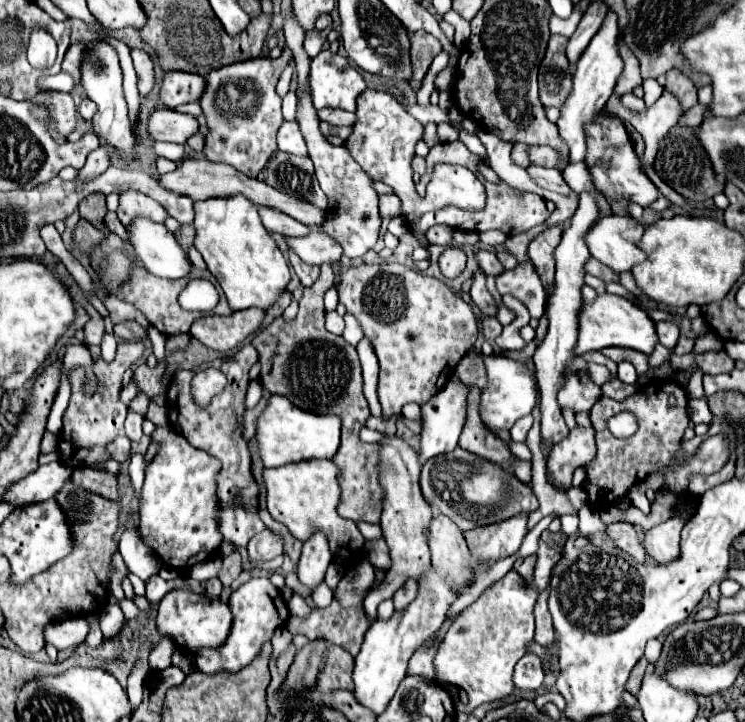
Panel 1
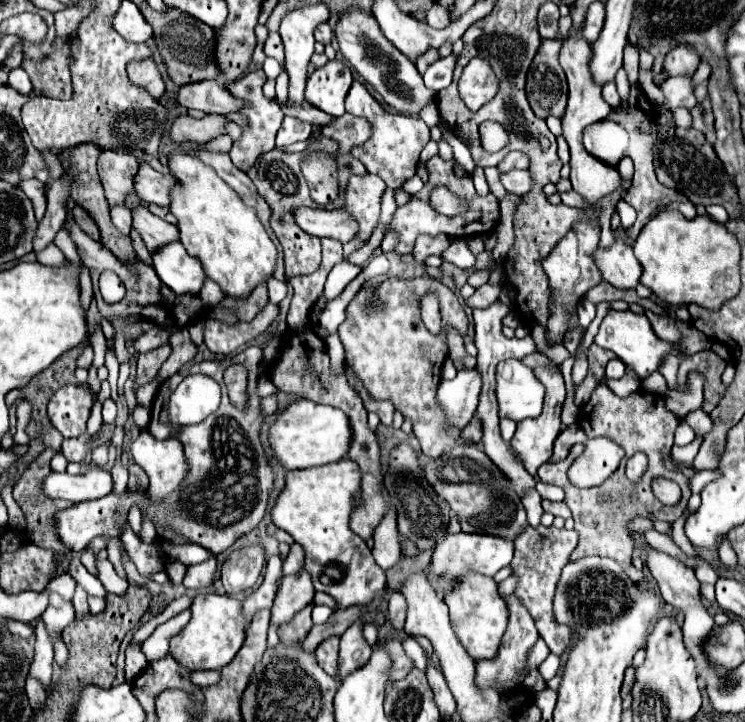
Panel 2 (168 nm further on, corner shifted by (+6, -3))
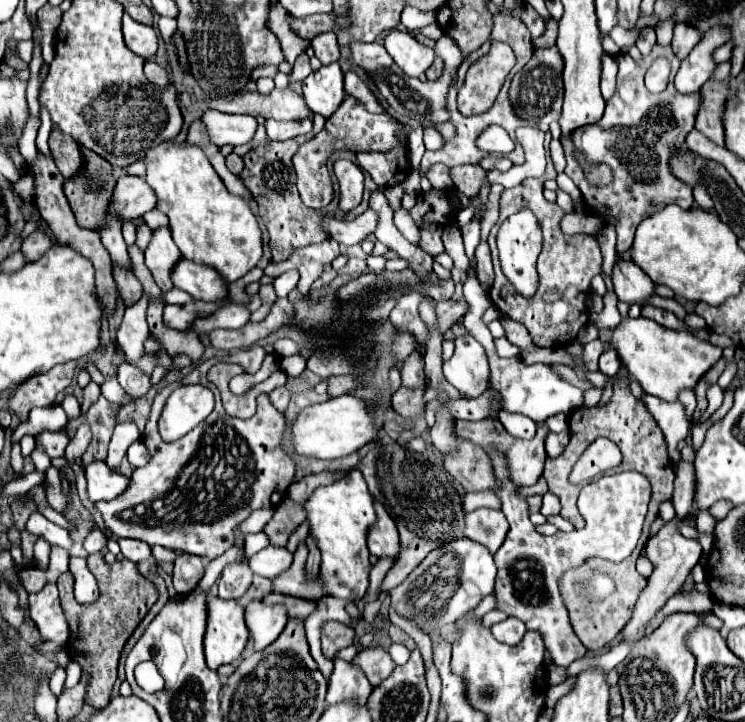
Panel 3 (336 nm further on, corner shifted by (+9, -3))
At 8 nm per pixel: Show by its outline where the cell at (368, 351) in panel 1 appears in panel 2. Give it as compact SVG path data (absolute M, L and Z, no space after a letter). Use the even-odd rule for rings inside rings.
M391 507L389 513L385 515L385 519L381 521L381 525L375 529L375 535L373 535L373 541L375 541L373 557L383 571L391 569L401 559L401 541L399 541L395 517L397 517L395 509Z

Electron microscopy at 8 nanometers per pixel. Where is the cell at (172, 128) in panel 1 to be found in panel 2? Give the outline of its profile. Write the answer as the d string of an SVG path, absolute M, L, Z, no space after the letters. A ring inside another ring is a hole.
M209 113L203 119L193 119L189 115L179 117L173 127L171 127L171 141L183 143L183 141L193 141L193 143L209 143L219 135L225 135L229 119L219 115L219 113Z

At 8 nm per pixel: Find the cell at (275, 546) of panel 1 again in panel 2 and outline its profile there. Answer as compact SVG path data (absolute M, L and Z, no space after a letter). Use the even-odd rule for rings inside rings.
M249 545L237 551L231 551L221 569L221 581L225 593L243 593L255 587L261 569L265 565L265 555L261 545Z

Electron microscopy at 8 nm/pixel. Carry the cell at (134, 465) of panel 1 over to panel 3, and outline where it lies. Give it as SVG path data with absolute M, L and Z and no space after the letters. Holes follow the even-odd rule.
M118 539L118 545L122 549L122 555L134 563L152 559L152 551L148 543L140 543L138 539Z

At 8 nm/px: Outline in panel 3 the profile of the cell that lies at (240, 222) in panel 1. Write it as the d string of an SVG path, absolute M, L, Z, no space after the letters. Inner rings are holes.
M160 143L158 147L148 151L144 161L146 161L146 167L148 167L146 181L158 195L156 207L170 217L172 237L174 237L180 253L186 259L214 267L226 283L238 281L252 267L258 265L258 261L262 257L262 231L258 227L258 221L256 221L254 213L250 211L250 207L244 199L228 193L222 179L216 175L210 161L200 151L200 147L188 147L186 143L176 143L176 145Z

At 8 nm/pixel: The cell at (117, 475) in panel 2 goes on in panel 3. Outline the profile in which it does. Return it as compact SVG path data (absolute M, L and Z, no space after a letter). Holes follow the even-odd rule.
M124 421L124 423L118 423L116 429L114 429L114 435L112 435L112 441L110 441L110 447L108 447L108 457L106 457L106 465L110 469L118 469L122 459L126 457L126 449L140 439L140 431L136 427L134 421Z

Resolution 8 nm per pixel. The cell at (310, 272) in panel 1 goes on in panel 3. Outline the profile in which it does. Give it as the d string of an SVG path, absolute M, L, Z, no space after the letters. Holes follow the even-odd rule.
M314 115L312 120L313 129L310 135L302 135L302 137L288 139L288 141L282 141L282 143L270 141L268 145L256 147L256 149L252 149L252 151L248 151L248 153L244 155L244 163L246 163L246 165L244 165L242 173L240 173L240 179L242 179L244 185L252 191L252 197L254 197L256 203L258 203L260 217L262 217L262 221L266 223L266 229L268 229L268 233L270 233L270 249L272 249L272 261L274 261L274 263L282 263L284 259L288 259L288 255L292 255L292 251L296 251L296 249L300 249L300 247L306 247L306 245L312 245L312 243L322 243L322 241L326 239L326 233L320 229L320 217L322 217L322 215L332 215L338 219L354 219L354 217L361 215L368 209L370 195L378 189L378 186L374 183L370 175L364 173L365 192L363 194L362 206L357 206L348 214L341 212L338 208L340 190L336 177L333 174L333 164L339 159L354 160L356 154L353 151L338 151L328 159L327 163L335 191L334 199L330 205L324 209L304 207L300 195L298 195L298 189L296 189L296 173L294 173L294 167L292 167L292 155L296 153L296 149L300 147L300 143L304 143L306 139L310 139L314 133L319 133L320 129L324 128L326 122L324 117Z

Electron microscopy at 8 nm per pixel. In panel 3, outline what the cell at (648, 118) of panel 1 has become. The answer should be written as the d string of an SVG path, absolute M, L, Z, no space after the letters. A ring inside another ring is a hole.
M714 27L712 31L704 33L700 43L692 49L692 53L682 61L674 87L676 91L690 95L700 91L700 87L710 79L716 63L712 61L712 51L728 41L728 31L724 27Z

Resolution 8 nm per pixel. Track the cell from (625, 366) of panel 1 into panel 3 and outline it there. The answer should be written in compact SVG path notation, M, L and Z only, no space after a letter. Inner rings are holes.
M614 349L604 351L600 357L600 371L608 377L614 377L618 373L618 369L620 369L620 359L618 359L616 351Z

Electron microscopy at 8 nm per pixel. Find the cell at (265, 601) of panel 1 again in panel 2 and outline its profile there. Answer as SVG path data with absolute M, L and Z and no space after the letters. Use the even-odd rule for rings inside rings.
M271 557L267 561L267 573L263 577L263 583L243 599L243 617L247 623L251 623L251 617L255 615L255 611L259 609L271 609L271 603L275 599L277 593L277 583L283 577L281 571L281 559L279 557Z

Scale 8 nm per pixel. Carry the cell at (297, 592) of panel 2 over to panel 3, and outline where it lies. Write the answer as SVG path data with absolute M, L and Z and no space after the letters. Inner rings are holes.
M253 601L246 607L246 625L254 637L254 649L268 647L284 631L288 623L286 605L267 607L260 601Z

